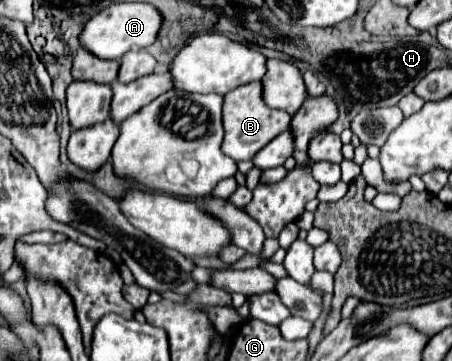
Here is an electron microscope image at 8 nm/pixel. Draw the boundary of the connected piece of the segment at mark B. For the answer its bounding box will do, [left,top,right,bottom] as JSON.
[222,82,290,160]

